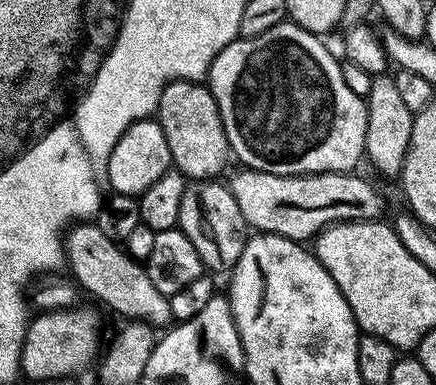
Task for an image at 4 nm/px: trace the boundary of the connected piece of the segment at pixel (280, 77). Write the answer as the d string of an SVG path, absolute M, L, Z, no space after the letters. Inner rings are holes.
M283 22L272 26L272 30L264 30L256 38L239 38L233 40L212 62L208 73L208 87L212 98L216 98L216 106L220 110L220 118L224 122L224 134L230 143L231 153L239 160L239 165L247 168L255 168L268 174L280 174L281 176L307 176L308 174L320 174L321 172L354 172L358 163L363 163L366 151L366 131L368 130L368 114L366 102L358 96L344 82L342 64L332 53L326 49L327 41L321 36L304 30L300 26L289 22Z

